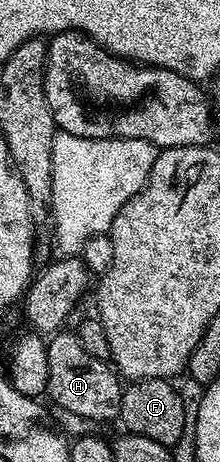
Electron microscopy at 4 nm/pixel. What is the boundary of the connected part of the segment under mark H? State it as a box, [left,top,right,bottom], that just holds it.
[46,331,124,421]

